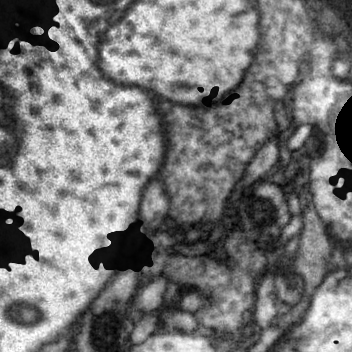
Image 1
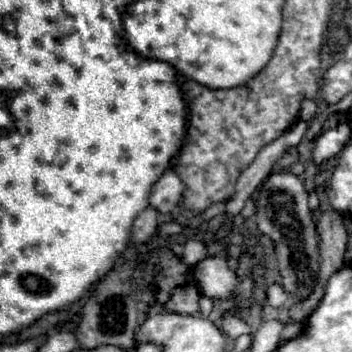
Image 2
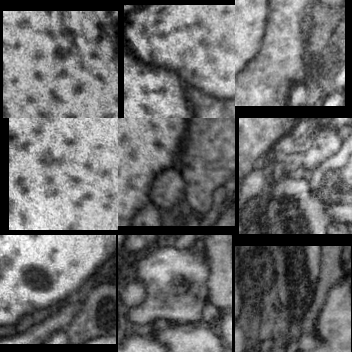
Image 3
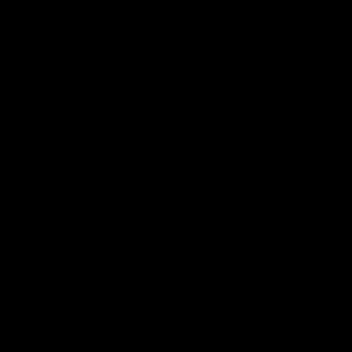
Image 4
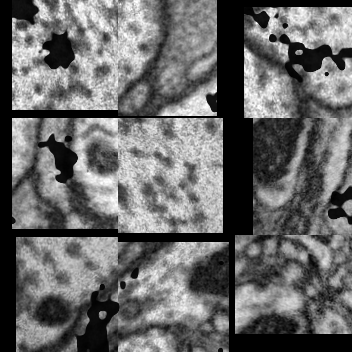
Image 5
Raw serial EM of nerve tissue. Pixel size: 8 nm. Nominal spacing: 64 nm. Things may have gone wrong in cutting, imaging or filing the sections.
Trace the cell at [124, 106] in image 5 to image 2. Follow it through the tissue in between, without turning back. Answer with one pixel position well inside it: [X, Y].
[166, 194]

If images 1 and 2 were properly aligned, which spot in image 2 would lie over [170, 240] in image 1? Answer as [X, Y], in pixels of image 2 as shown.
[184, 218]

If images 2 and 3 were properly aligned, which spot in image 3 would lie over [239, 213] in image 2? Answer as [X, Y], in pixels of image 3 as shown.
[245, 213]

